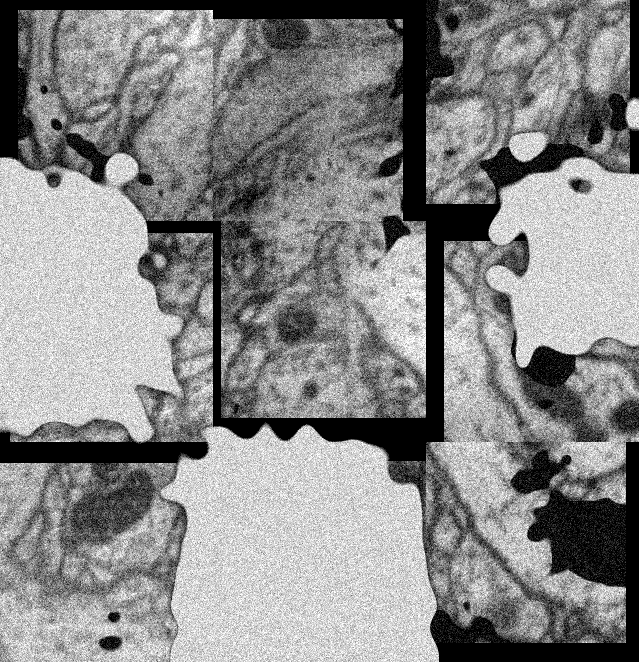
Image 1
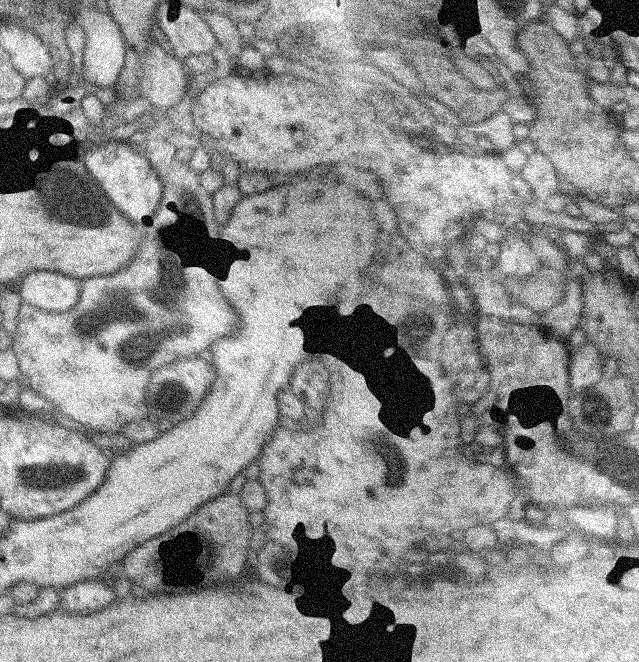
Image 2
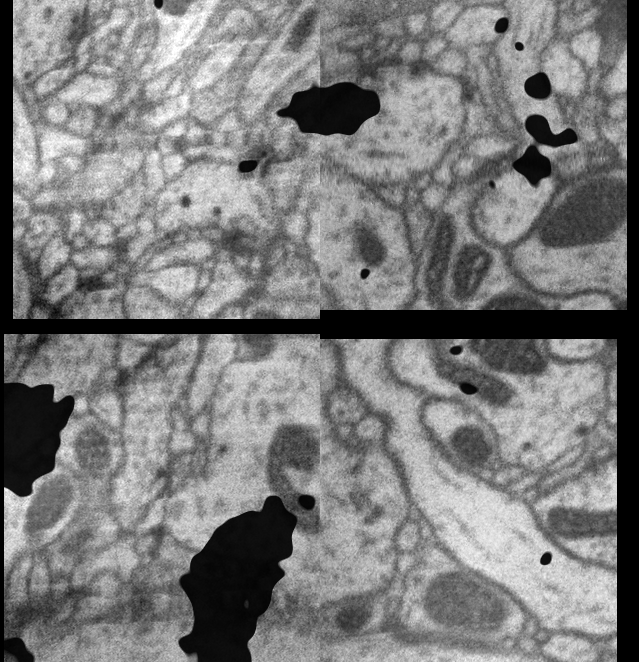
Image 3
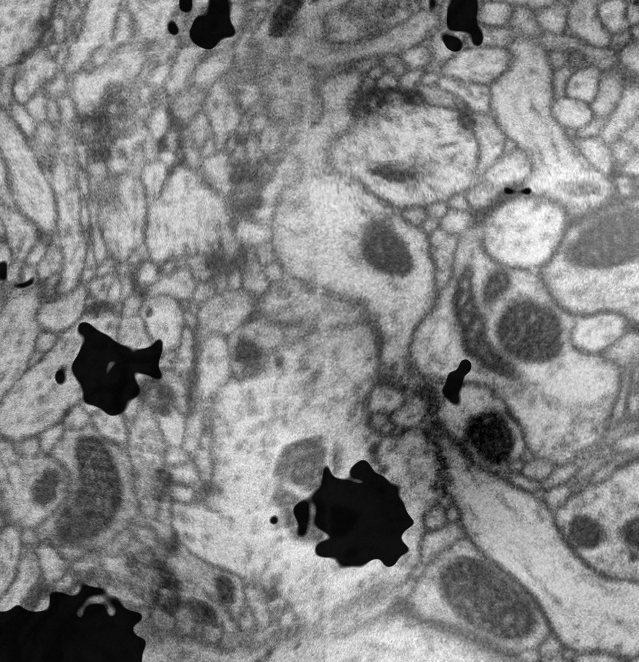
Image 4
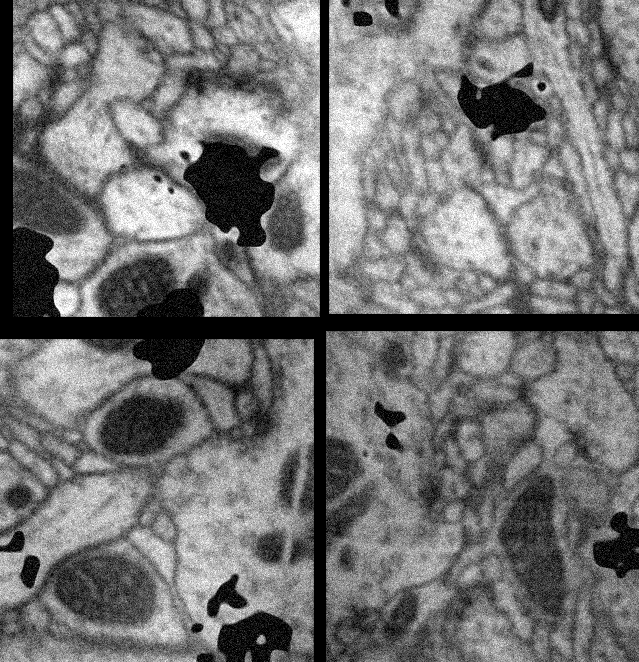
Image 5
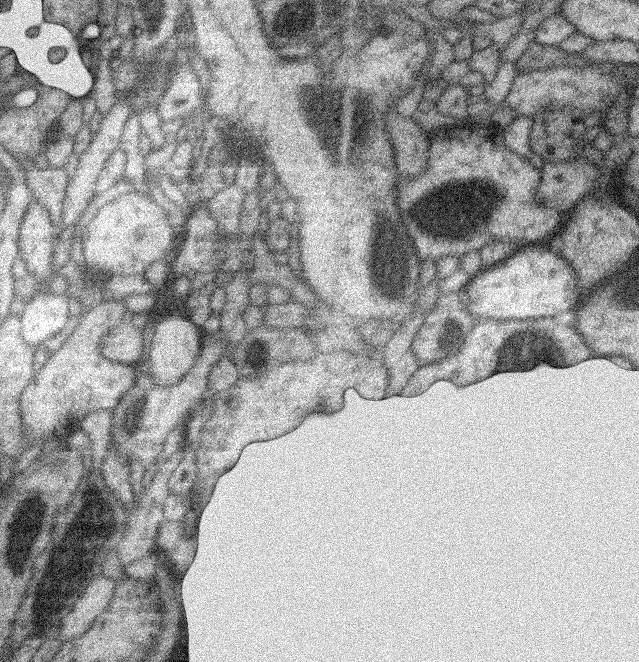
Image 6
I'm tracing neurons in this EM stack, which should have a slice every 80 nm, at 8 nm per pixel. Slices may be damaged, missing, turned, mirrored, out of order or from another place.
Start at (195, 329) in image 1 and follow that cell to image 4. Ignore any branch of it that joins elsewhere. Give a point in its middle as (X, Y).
(131, 340)

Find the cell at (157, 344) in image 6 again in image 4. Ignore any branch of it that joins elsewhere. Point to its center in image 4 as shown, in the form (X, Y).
(163, 321)

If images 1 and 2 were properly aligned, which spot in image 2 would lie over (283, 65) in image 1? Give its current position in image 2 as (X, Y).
(404, 14)

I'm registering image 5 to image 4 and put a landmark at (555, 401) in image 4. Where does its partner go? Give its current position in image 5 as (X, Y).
(59, 388)

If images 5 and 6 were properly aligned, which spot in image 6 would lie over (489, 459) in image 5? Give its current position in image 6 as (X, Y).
(152, 453)

